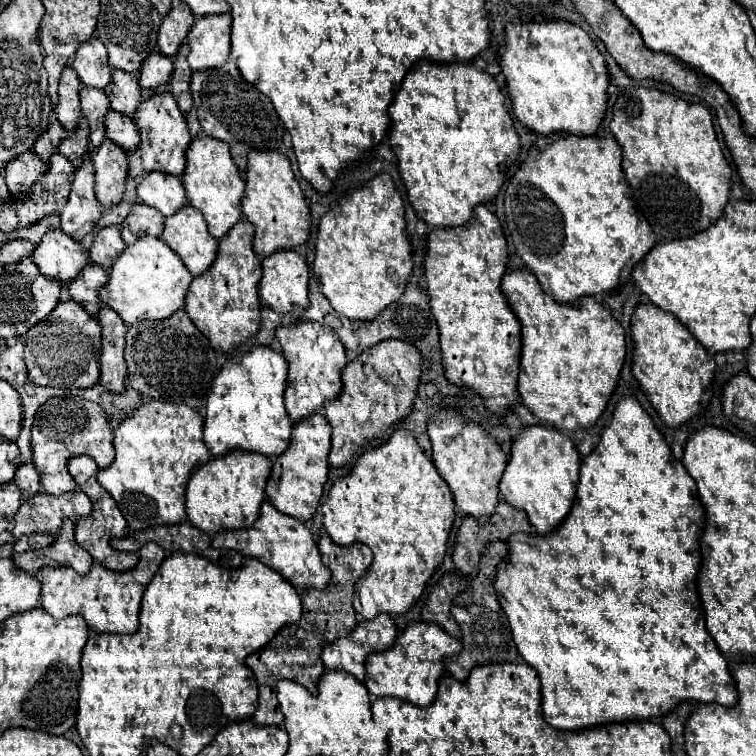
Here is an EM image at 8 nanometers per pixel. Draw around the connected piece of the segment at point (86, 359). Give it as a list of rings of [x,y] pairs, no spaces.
[[[59,301],[57,307],[25,335],[25,365],[29,377],[45,387],[87,389],[99,379],[101,325],[75,301]]]

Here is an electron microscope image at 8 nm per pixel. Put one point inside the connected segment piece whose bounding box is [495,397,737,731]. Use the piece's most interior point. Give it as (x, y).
(605, 608)

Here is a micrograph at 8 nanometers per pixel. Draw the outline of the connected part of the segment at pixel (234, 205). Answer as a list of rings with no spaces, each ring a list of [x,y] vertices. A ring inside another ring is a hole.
[[[199,135],[191,139],[185,151],[185,159],[187,159],[187,165],[185,165],[185,171],[181,173],[181,183],[185,187],[187,201],[203,213],[209,225],[209,233],[215,239],[221,239],[241,219],[241,197],[245,187],[243,177],[239,175],[235,163],[231,161],[229,145],[209,135]]]

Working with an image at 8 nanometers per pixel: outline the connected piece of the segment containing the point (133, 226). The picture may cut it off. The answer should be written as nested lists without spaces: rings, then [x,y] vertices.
[[[133,203],[133,211],[121,225],[121,235],[127,245],[135,243],[141,235],[159,237],[163,231],[163,215],[145,203]]]

